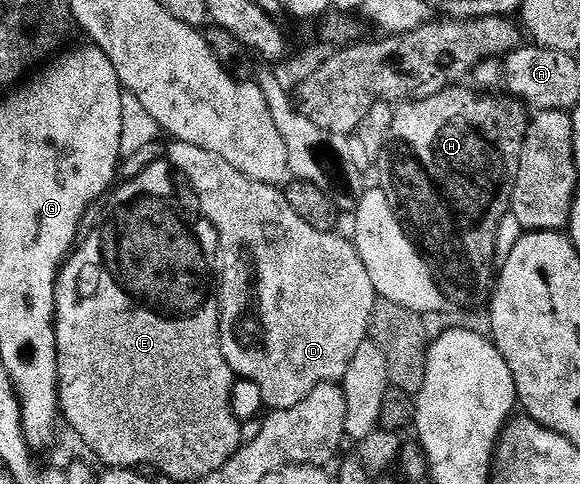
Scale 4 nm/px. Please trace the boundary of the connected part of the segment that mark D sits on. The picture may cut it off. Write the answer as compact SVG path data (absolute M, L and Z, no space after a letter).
M182 140L170 143L170 145L170 148L167 148L167 159L170 165L180 175L181 172L185 175L186 182L193 187L191 189L192 195L201 203L201 212L217 231L221 349L223 350L223 358L227 358L231 370L240 379L255 382L255 386L259 386L259 390L263 393L265 408L274 412L287 410L291 406L299 406L299 402L303 402L303 398L307 398L307 394L311 394L311 390L315 390L315 386L344 381L347 366L351 366L351 358L355 358L355 350L359 350L359 346L370 335L373 311L377 309L379 303L377 291L371 282L371 274L367 272L363 258L359 256L356 243L352 239L344 240L343 237L337 236L336 231L320 232L315 230L315 226L307 226L307 222L303 222L303 218L299 218L299 214L295 214L295 210L291 210L291 202L287 202L284 191L280 187L255 182L251 178L239 174L239 170L235 170L235 166L231 166L231 162L223 162L223 158L219 158L207 150L199 150L199 146L191 146Z

